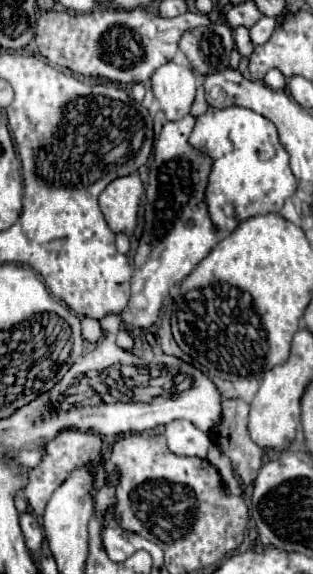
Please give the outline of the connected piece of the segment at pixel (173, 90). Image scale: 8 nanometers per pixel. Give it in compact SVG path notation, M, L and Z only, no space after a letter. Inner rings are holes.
M164 63L154 71L150 83L154 97L170 121L182 119L190 111L196 95L196 75L188 65Z

